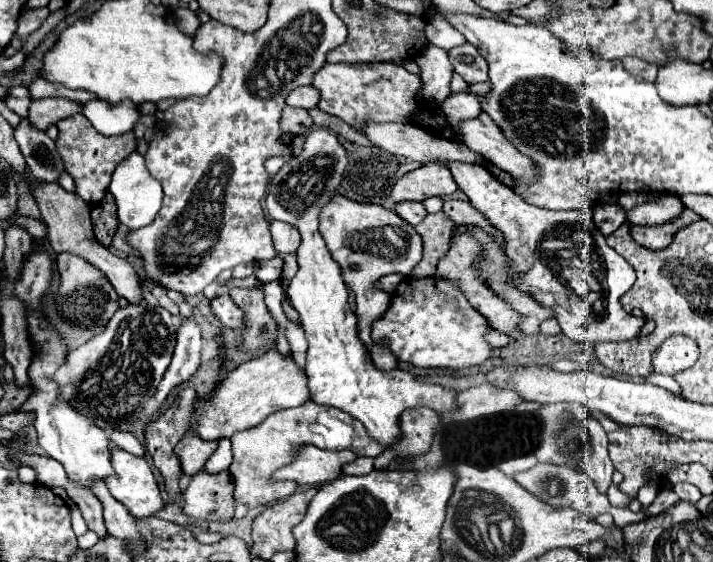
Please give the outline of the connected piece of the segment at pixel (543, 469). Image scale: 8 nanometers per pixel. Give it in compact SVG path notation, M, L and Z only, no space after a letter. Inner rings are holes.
M537 464L535 468L521 472L515 476L515 480L533 496L537 496L539 500L547 502L549 506L557 506L557 508L573 508L579 514L585 514L585 518L595 518L599 514L605 514L609 500L607 496L599 494L595 484L591 482L591 478L585 472L567 468L567 466L551 466L551 464Z

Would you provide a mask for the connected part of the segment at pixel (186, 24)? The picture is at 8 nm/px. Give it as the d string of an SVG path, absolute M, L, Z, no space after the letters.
M177 8L175 10L175 18L179 20L177 24L179 24L179 30L183 32L183 34L187 34L187 36L195 36L195 32L197 32L197 28L199 28L199 20L197 20L197 16L189 10L189 8Z

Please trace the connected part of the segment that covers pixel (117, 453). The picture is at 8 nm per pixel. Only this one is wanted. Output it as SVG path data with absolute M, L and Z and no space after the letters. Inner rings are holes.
M111 446L111 464L115 476L105 478L105 484L115 500L119 500L135 518L153 516L163 508L157 482L145 458Z

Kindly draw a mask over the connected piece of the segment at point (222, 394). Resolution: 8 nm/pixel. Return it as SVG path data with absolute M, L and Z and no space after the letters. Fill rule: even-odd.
M267 352L259 358L243 362L233 372L227 374L225 380L219 380L207 396L199 396L195 400L195 410L191 414L191 426L197 436L205 442L231 438L239 430L249 430L259 426L269 414L285 408L301 406L309 400L307 376L299 370L293 358L285 358L279 352ZM195 424L195 426L193 426Z

